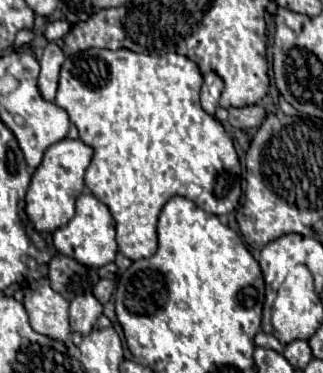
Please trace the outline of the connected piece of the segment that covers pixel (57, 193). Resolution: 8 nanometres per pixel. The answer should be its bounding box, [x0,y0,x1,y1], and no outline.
[25,139,93,231]

